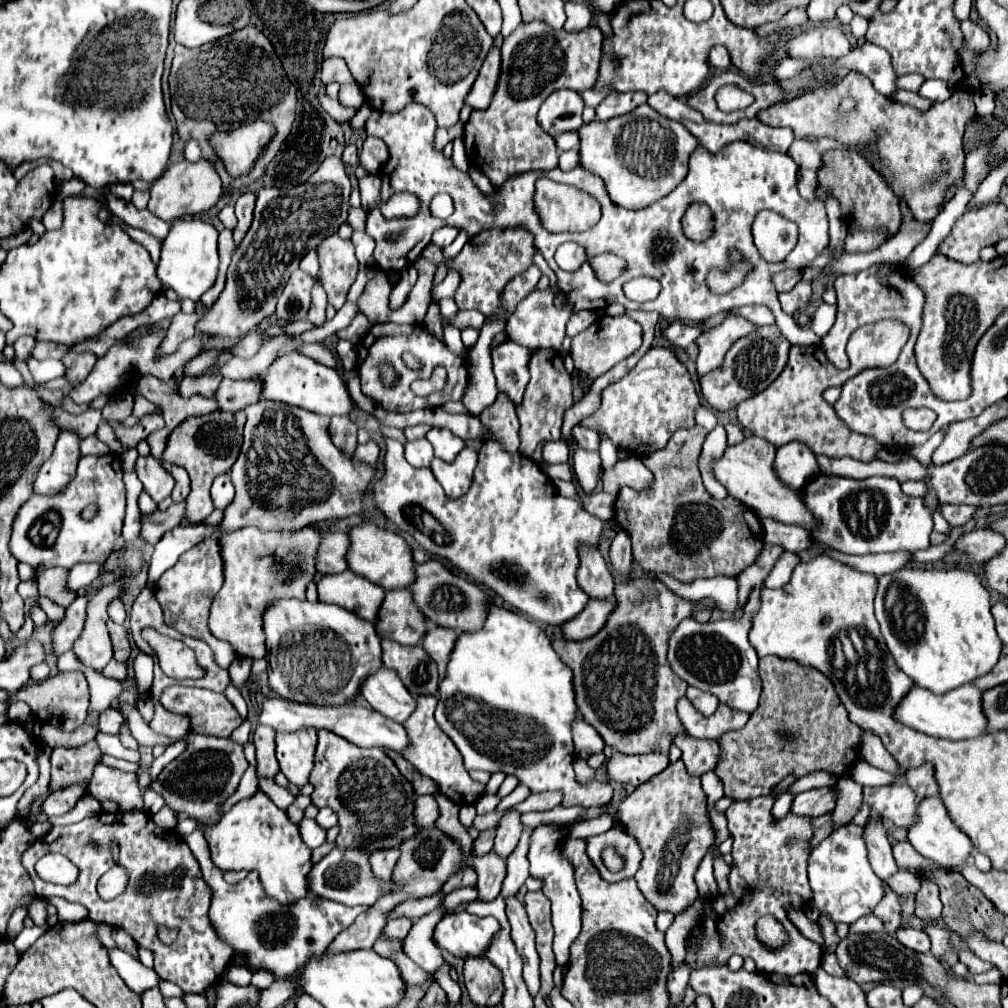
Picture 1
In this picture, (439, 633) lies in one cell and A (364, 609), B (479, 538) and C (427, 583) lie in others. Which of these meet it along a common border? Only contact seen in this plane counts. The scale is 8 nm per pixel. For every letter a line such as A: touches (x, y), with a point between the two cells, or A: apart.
A: apart
B: apart
C: touches (443, 626)

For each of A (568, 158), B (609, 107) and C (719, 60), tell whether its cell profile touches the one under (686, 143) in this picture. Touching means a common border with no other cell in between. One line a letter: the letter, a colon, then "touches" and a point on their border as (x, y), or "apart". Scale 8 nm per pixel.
A: touches (578, 156)
B: touches (620, 115)
C: apart

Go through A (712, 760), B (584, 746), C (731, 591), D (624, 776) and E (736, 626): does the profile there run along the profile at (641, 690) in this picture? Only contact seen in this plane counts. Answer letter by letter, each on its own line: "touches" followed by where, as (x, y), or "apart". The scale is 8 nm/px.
A: touches (676, 733)
B: touches (593, 728)
C: touches (673, 591)
D: touches (641, 754)
E: touches (666, 652)

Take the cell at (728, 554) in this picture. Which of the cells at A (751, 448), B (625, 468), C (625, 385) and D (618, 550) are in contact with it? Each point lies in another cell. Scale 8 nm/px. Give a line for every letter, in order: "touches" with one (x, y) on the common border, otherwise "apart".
A: touches (743, 503)
B: touches (642, 488)
C: touches (669, 439)
D: touches (630, 544)

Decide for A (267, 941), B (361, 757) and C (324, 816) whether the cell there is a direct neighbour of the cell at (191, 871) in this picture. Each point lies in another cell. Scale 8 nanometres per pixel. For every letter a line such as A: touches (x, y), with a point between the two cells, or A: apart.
A: touches (210, 897)
B: apart
C: apart

